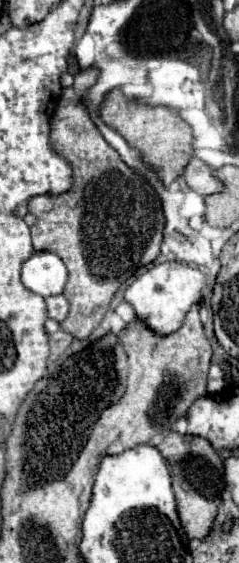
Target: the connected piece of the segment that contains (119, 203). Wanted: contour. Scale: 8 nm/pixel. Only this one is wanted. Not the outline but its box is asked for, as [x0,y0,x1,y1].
[28,67,164,339]

